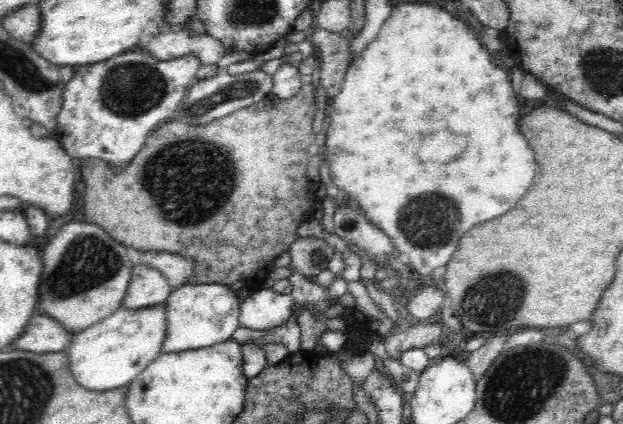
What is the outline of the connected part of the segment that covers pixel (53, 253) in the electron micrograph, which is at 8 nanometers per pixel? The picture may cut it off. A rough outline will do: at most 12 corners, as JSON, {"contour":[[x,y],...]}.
{"contour":[[67,222],[43,251],[38,314],[72,334],[122,308],[129,251]]}

